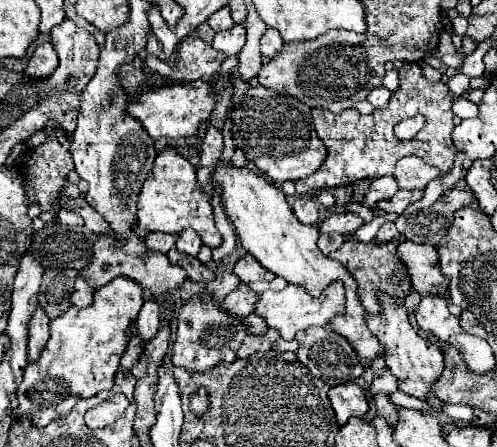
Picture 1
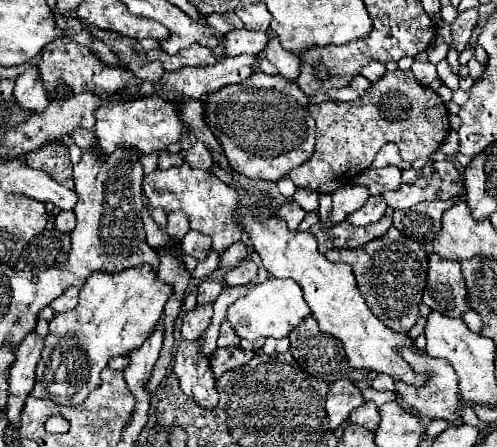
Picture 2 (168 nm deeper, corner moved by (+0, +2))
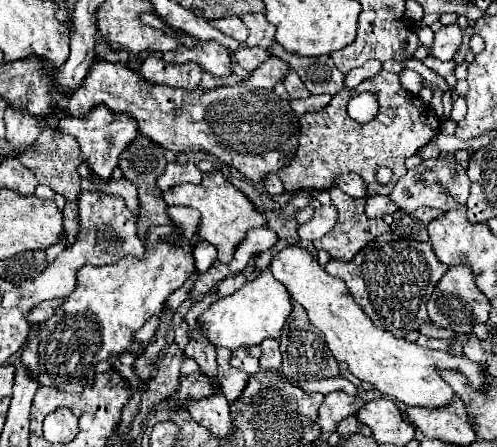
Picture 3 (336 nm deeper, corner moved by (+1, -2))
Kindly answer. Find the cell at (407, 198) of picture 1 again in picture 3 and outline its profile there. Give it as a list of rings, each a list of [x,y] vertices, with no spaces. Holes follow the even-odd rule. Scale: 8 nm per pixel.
[[[436,158],[436,160],[424,160],[416,168],[408,170],[406,176],[402,176],[396,182],[394,190],[390,192],[390,200],[406,212],[412,212],[420,206],[440,208],[442,212],[446,212],[446,210],[454,210],[454,208],[464,206],[466,198],[468,198],[468,190],[470,190],[470,180],[466,176],[466,170],[454,160]]]

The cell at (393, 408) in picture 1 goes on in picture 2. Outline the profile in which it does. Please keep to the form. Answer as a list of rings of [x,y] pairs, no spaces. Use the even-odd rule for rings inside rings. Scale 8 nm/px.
[[[365,402],[361,404],[359,408],[355,408],[351,414],[349,414],[349,424],[359,424],[359,426],[365,426],[367,430],[375,430],[377,424],[379,424],[379,410],[373,402]]]

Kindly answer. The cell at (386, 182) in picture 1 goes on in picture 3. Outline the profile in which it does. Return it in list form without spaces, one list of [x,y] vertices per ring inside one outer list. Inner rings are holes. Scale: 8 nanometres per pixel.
[[[332,204],[320,206],[308,224],[298,226],[298,236],[302,240],[314,242],[314,240],[326,236],[326,232],[330,232],[334,228],[334,224],[336,224],[336,208],[332,208]]]

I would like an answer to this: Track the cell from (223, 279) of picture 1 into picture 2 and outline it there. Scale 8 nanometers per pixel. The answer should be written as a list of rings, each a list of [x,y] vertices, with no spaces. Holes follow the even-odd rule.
[[[197,306],[193,312],[187,312],[183,318],[183,326],[181,326],[181,336],[189,342],[189,340],[197,340],[201,338],[201,334],[207,330],[209,322],[213,316],[213,308],[207,306]]]

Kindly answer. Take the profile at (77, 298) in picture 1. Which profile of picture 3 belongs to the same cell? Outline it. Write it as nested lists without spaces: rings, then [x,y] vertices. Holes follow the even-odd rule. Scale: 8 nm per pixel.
[[[48,300],[48,302],[42,302],[42,304],[38,304],[36,308],[32,308],[32,312],[30,312],[30,316],[28,316],[30,324],[44,322],[44,320],[52,318],[52,314],[56,312],[56,308],[58,308],[60,304],[64,304],[64,300]]]

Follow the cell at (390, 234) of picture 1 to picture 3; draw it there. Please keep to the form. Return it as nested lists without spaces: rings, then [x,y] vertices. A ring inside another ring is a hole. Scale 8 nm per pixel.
[[[332,188],[330,196],[332,196],[332,204],[338,208],[340,220],[338,220],[336,228],[332,232],[328,232],[324,238],[316,240],[314,246],[326,250],[332,258],[348,262],[370,240],[374,240],[376,236],[390,230],[390,226],[384,220],[366,218],[364,204],[362,202],[354,204],[354,198],[340,192],[340,188]]]

